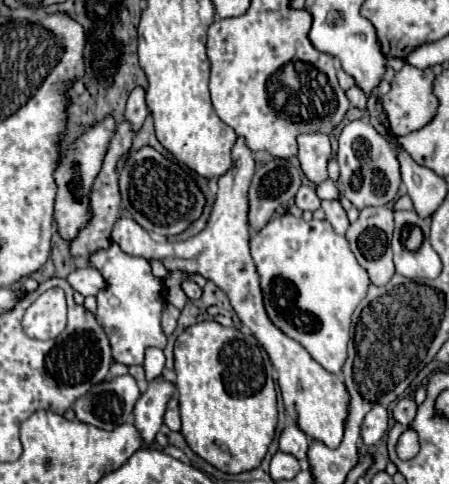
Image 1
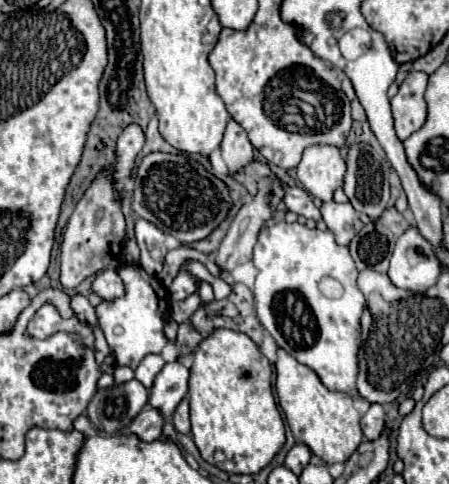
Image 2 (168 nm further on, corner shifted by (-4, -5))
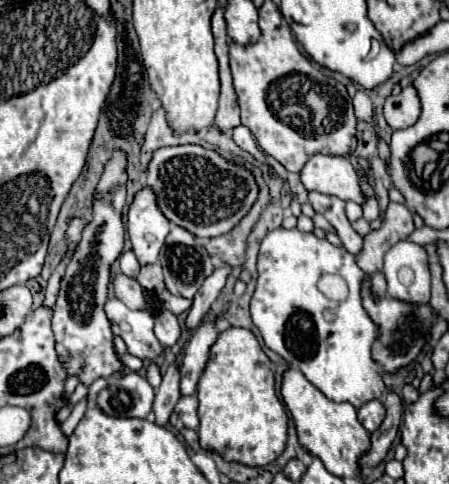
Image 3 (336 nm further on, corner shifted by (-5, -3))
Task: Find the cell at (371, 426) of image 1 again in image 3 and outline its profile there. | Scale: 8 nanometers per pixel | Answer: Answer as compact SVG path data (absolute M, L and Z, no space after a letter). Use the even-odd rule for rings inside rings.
M371 400L359 408L359 422L365 426L367 432L375 432L381 426L383 418L385 418L385 408L379 400Z

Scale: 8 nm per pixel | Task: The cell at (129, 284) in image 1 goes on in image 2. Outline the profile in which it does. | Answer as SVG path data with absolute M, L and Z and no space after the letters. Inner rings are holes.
M122 264L116 272L124 282L124 296L118 300L100 302L100 306L96 306L96 316L112 348L116 364L130 366L132 370L136 370L146 354L160 354L168 344L168 338L164 334L168 314L168 292L158 282L158 278L150 276L140 264Z

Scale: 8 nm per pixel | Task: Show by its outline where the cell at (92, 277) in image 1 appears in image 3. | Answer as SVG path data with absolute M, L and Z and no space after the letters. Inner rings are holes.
M123 274L115 276L113 292L131 310L151 310L147 294L143 294L141 284L137 280L133 280L133 278L127 278Z

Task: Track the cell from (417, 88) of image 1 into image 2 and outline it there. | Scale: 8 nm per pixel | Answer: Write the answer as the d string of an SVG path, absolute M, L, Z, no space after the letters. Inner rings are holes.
M408 72L404 82L400 84L398 94L392 98L392 114L394 114L394 128L400 140L408 138L426 122L426 102L424 90L428 86L426 72Z

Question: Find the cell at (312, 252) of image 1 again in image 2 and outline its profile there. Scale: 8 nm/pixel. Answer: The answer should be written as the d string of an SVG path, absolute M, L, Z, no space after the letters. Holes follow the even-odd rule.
M278 222L260 232L252 262L258 268L254 298L266 332L298 362L310 366L326 388L360 398L356 392L356 354L362 342L360 316L366 304L364 294L356 290L356 266L348 246L340 246L330 230L310 230L300 222ZM326 276L342 284L344 294L340 298L326 298L318 290L320 280Z

